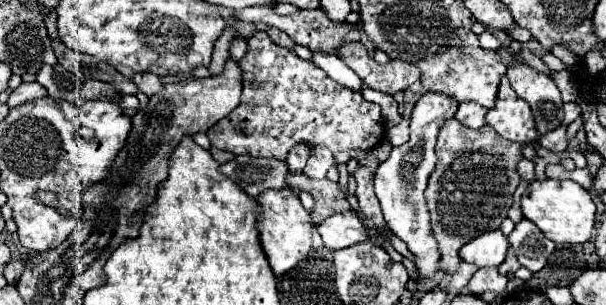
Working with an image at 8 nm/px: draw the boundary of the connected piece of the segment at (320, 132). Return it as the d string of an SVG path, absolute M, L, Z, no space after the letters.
M265 31L247 37L247 53L239 61L243 71L241 103L225 119L221 119L207 137L211 145L233 155L287 159L289 149L297 143L309 147L321 145L339 151L369 151L383 141L385 125L381 109L337 81L323 69L297 57L295 51L275 45Z

